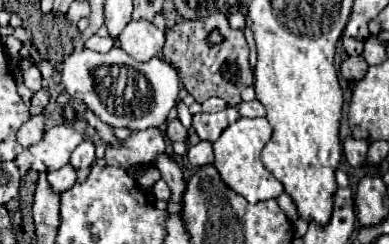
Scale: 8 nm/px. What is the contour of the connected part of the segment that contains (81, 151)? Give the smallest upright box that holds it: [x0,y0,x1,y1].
[70,141,96,169]

